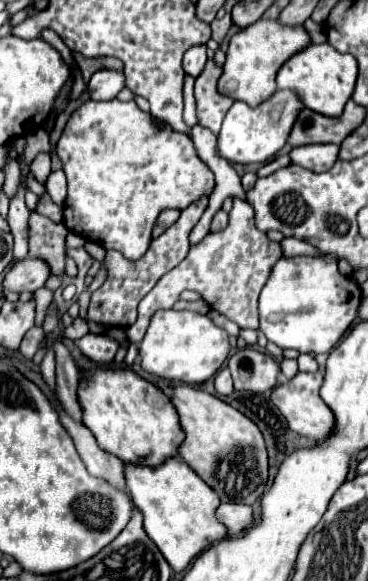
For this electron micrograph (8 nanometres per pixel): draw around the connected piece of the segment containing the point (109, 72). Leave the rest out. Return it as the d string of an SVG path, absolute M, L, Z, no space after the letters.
M102 69L96 71L88 83L90 97L94 101L110 101L124 89L124 73L116 69Z

